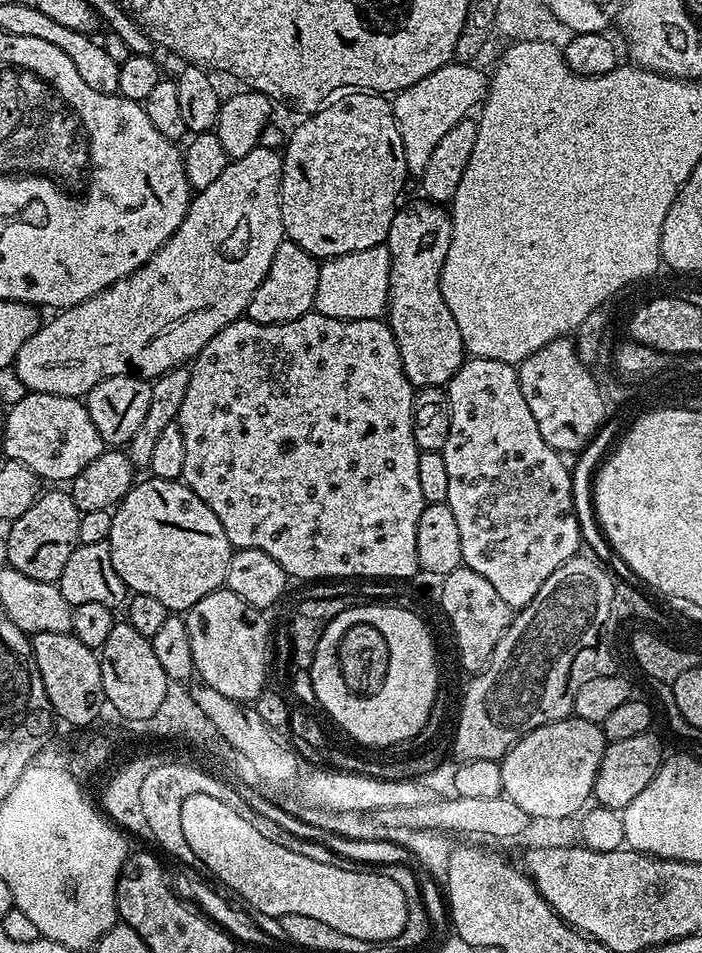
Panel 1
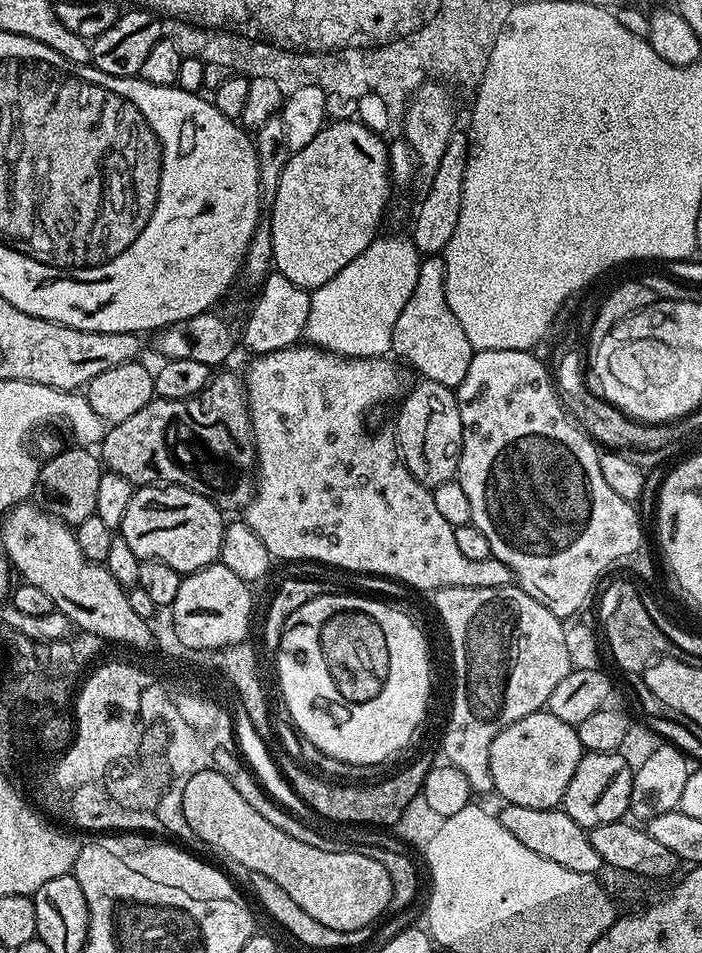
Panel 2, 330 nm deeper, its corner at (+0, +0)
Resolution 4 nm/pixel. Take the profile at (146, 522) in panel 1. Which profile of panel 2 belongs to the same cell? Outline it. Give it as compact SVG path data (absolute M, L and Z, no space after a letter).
M140 486L133 491L119 535L141 560L166 562L181 574L197 572L220 559L226 520L213 500L175 486Z

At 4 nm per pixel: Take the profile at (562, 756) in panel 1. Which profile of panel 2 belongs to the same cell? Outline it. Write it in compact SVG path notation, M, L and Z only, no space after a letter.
M547 710L532 712L526 718L514 722L510 726L506 726L506 730L502 730L498 734L498 738L494 738L494 742L490 746L490 774L492 775L492 786L495 795L500 795L502 798L501 801L509 804L517 804L518 806L530 806L531 808L560 808L564 803L566 786L570 786L570 778L574 778L574 770L578 770L578 762L580 761L581 755L582 749L580 747L580 739L573 725L562 722L559 718L554 718Z

